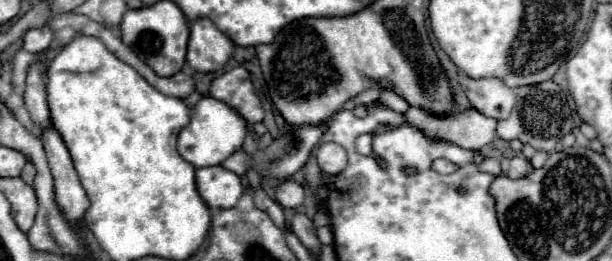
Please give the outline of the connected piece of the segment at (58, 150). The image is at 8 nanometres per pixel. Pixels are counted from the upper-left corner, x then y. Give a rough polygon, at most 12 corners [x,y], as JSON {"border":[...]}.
{"border":[[52,123],[40,135],[56,207],[80,219],[90,207],[70,153]]}

